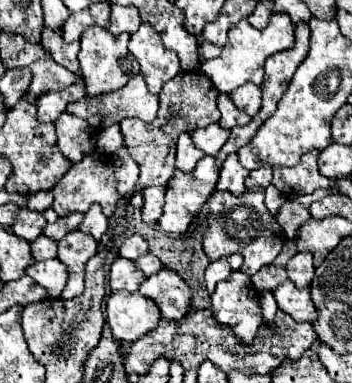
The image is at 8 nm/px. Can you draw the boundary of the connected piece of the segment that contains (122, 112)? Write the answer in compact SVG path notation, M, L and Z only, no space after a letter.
M136 74L136 76L132 76L132 80L128 80L128 84L124 88L120 88L120 90L116 90L112 94L102 94L102 96L94 96L94 98L86 96L86 98L82 98L78 102L68 104L66 110L70 114L78 116L78 118L88 120L88 124L92 124L94 128L102 128L102 126L106 126L110 122L118 124L126 116L134 116L134 118L140 118L144 122L152 122L156 118L156 112L158 112L158 96L148 90L144 76Z

